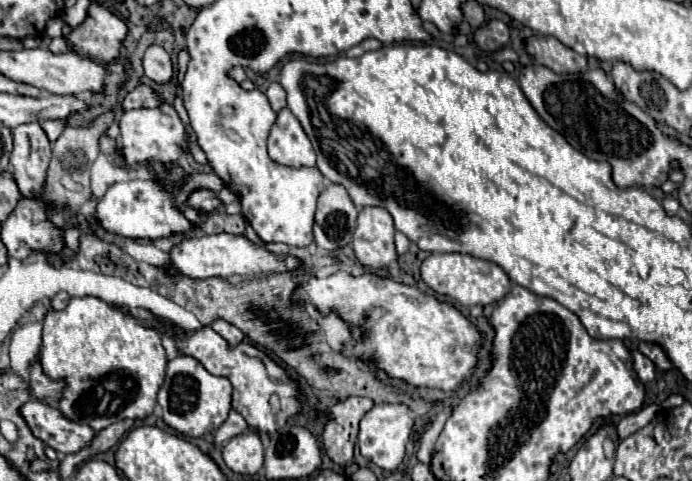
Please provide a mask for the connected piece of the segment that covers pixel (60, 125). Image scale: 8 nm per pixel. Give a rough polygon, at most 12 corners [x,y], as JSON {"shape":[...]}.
{"shape":[[44,120],[48,140],[56,142],[62,130],[66,128],[66,120]]}

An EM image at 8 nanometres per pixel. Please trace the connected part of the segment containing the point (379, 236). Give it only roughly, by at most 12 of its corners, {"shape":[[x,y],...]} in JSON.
{"shape":[[362,208],[352,240],[372,270],[392,264],[392,216]]}

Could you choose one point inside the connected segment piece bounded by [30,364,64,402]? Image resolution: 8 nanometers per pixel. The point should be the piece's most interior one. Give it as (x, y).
(42, 386)

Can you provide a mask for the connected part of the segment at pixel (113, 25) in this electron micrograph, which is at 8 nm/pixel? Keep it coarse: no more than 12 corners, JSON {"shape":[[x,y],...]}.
{"shape":[[92,2],[70,32],[76,54],[118,58],[124,20]]}

